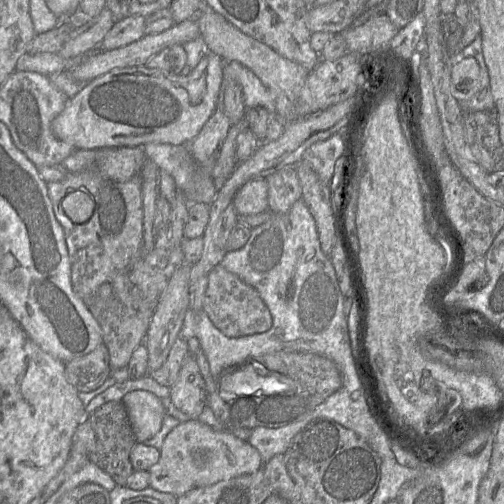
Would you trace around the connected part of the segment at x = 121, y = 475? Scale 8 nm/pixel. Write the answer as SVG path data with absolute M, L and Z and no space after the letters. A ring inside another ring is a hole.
M122 400L103 404L89 416L89 421L95 434L95 448L89 454L89 460L107 472L117 485L126 486L129 476L134 471L130 453L137 440Z

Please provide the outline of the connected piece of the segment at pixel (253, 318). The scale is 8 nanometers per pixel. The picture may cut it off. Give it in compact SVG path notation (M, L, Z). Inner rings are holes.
M220 264L208 273L202 310L207 313L214 325L230 338L261 333L268 330L272 324L270 310L258 292Z

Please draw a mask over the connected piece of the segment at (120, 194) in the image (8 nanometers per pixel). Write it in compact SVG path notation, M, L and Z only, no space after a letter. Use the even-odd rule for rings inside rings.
M96 168L69 172L63 179L48 182L48 194L54 214L62 225L71 261L71 282L82 298L93 297L100 285L112 282L114 277L128 271L140 256L143 242L142 179L139 175L128 181L110 179ZM73 191L90 193L95 202L91 217L83 223L74 223L65 213L62 201Z

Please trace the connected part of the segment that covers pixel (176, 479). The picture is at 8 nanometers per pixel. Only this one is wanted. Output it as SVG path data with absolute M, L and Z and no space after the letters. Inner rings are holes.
M199 421L180 423L166 436L159 461L150 467L150 487L179 497L195 488L208 486L262 469L259 451L247 440L218 431Z

